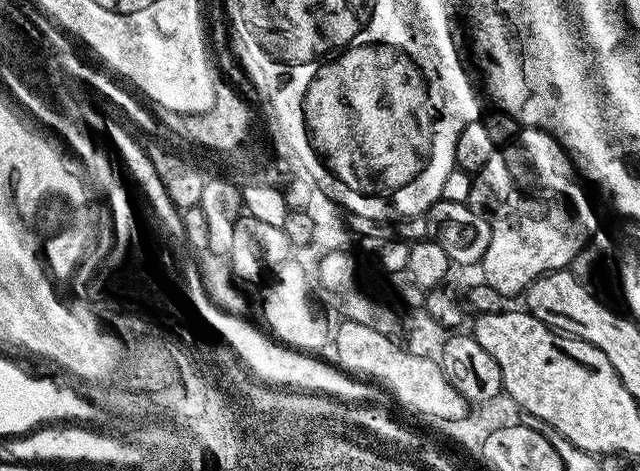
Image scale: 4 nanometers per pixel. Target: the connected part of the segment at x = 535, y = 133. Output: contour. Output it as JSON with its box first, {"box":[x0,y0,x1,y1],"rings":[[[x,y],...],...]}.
{"box":[482,127,594,299],"rings":[[[524,127],[519,130],[515,140],[505,145],[508,145],[505,149],[503,146],[493,153],[482,171],[484,185],[488,188],[488,197],[492,200],[492,213],[490,212],[488,222],[490,243],[486,247],[486,255],[482,262],[482,281],[500,293],[501,298],[508,299],[515,293],[522,292],[535,277],[540,277],[543,273],[555,274],[560,271],[560,193],[562,201],[568,203],[566,211],[594,211],[594,201],[590,195],[582,195],[585,186],[576,178],[576,169],[572,166],[573,158],[569,150],[551,133]]]}

